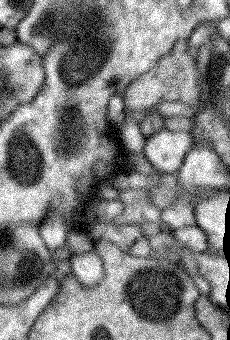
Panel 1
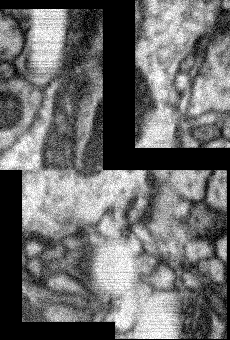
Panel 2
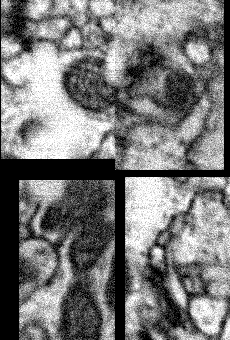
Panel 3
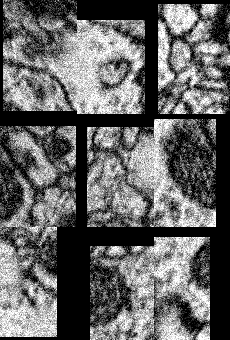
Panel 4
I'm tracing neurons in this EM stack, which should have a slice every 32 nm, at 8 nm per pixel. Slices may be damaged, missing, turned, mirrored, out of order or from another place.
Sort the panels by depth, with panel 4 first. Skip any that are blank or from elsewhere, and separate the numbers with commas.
4, 1, 3, 2

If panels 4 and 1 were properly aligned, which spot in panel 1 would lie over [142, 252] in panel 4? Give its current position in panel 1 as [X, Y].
[118, 250]

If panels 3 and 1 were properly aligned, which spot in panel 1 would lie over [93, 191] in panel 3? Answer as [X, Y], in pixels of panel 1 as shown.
[88, 12]

